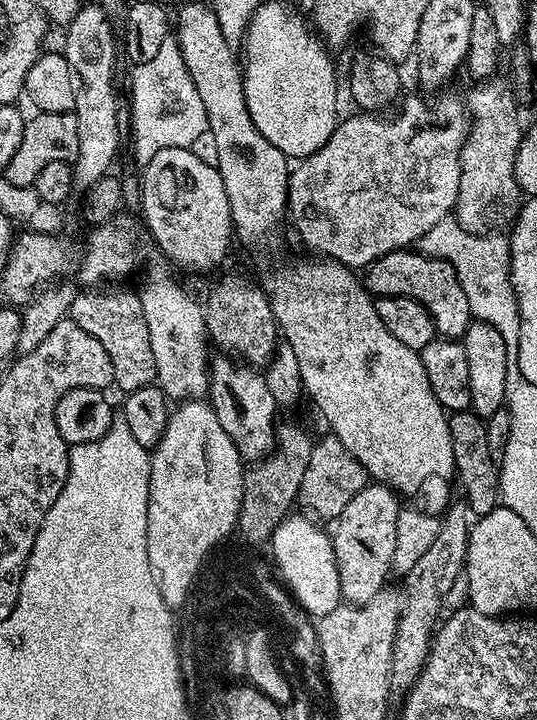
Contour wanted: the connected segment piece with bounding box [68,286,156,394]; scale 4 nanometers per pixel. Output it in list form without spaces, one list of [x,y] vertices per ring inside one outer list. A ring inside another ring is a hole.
[[[124,286],[77,291],[68,316],[75,324],[82,326],[86,334],[96,338],[106,354],[110,354],[110,366],[114,366],[115,387],[120,387],[121,393],[127,394],[153,383],[156,367],[154,350],[150,346],[150,330],[146,330],[146,314],[142,314],[140,297],[135,291],[127,292],[120,287]],[[100,290],[101,292],[96,292]]]

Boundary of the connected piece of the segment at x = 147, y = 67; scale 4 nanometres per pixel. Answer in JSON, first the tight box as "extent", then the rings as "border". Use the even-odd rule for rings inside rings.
{"extent":[132,39,208,166],"border":[[[175,39],[162,42],[155,58],[150,62],[142,62],[135,65],[134,72],[138,75],[132,80],[132,156],[140,163],[147,166],[158,154],[158,150],[170,150],[171,148],[192,148],[195,140],[200,135],[208,132],[208,119],[206,118],[206,106],[202,106],[202,98],[194,86],[194,78],[190,78],[190,70],[182,62],[182,54]]]}

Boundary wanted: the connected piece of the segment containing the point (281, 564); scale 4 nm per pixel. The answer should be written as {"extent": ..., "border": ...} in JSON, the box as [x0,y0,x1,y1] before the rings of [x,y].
{"extent":[270,514,342,618],"border":[[[289,514],[285,517],[272,534],[270,548],[273,558],[276,559],[275,571],[291,593],[293,600],[310,617],[319,618],[330,614],[330,610],[334,610],[342,602],[338,566],[334,558],[331,535],[327,531],[323,532],[315,519],[304,516]]]}

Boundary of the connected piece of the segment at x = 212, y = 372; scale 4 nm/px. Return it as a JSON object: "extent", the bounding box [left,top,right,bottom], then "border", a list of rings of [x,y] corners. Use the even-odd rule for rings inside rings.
{"extent":[206,354,278,462],"border":[[[227,354],[213,355],[208,369],[206,400],[212,405],[214,414],[218,414],[222,430],[230,434],[230,442],[234,442],[241,460],[257,462],[273,452],[276,447],[278,406],[274,402],[274,394],[270,394],[270,386],[266,386],[263,375],[255,367],[237,362]]]}

